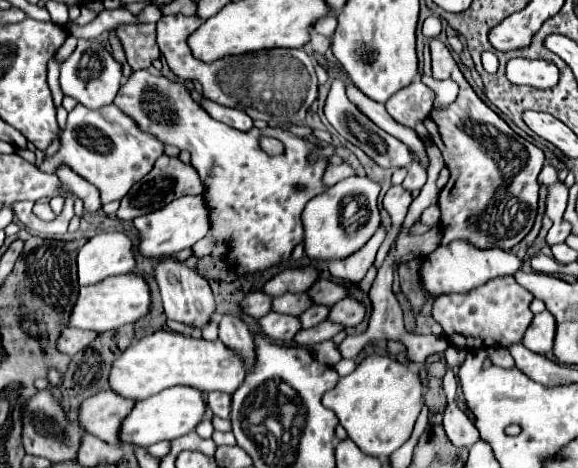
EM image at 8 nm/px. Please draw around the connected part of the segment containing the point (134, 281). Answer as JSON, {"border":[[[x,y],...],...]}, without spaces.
{"border":[[[126,273],[126,275],[108,277],[96,285],[80,289],[76,305],[70,313],[66,327],[78,327],[78,329],[90,329],[96,333],[106,333],[106,331],[118,329],[126,323],[136,323],[140,317],[144,317],[148,313],[148,305],[150,305],[150,289],[142,275]]]}

